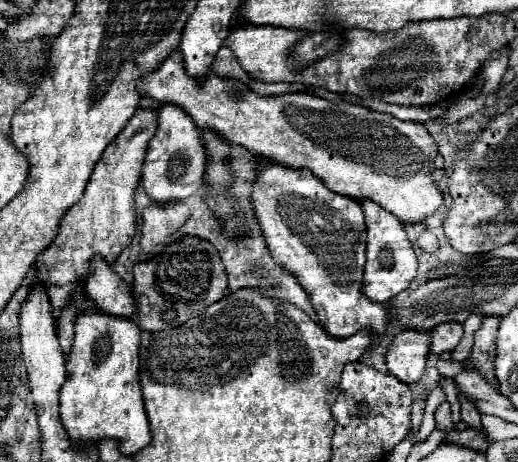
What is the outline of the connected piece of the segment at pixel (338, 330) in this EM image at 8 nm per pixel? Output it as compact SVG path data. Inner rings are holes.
M262 162L262 172L252 188L252 206L258 214L264 238L268 242L272 258L290 270L298 282L306 288L314 310L330 336L348 338L358 330L370 328L376 336L382 336L390 326L388 308L384 304L374 304L362 296L362 274L364 274L364 252L366 252L366 222L360 202L340 196L328 190L322 180L314 178L310 170L292 170L272 162Z

